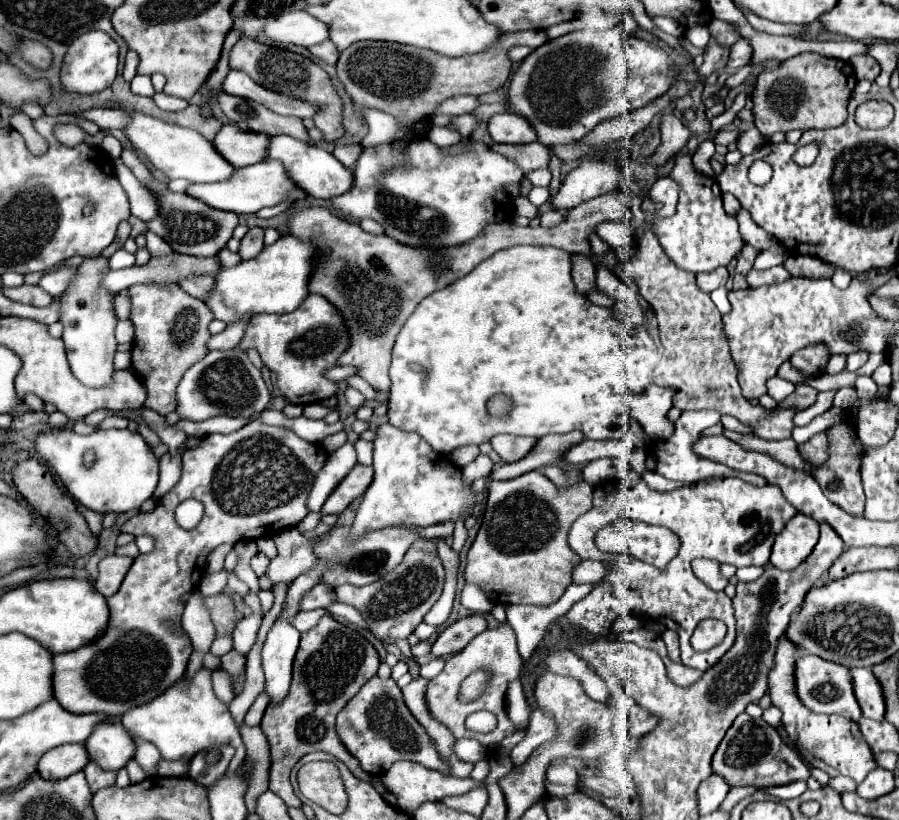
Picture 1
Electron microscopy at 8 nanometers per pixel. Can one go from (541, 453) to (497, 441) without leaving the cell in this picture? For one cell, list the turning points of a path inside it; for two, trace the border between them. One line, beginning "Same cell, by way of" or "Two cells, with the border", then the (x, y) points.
Two cells, with the border (502, 462), (510, 463), (516, 460), (520, 460), (521, 457), (526, 456), (528, 452), (532, 451), (533, 445), (536, 445), (537, 439)

